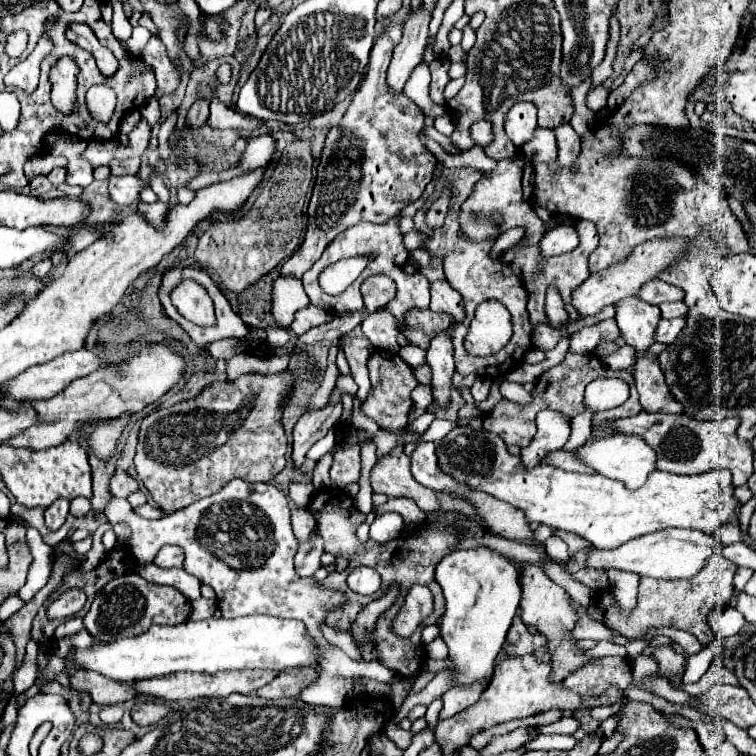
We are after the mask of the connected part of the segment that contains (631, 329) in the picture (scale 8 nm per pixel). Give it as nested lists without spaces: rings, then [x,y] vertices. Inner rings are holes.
[[[638,296],[622,298],[616,306],[616,324],[626,338],[626,344],[634,346],[638,352],[648,350],[654,344],[654,332],[660,322],[660,308],[640,300]]]

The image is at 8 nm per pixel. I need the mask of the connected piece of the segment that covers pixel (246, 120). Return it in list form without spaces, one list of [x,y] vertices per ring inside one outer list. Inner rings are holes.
[[[212,82],[212,98],[210,98],[210,118],[208,124],[212,128],[239,128],[245,130],[258,130],[262,126],[268,126],[266,122],[260,122],[258,118],[250,118],[250,116],[242,116],[239,112],[228,110],[224,106],[224,102],[218,100],[216,96],[216,82]]]

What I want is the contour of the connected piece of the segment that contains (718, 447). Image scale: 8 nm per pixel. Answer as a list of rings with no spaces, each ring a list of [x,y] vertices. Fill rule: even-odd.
[[[642,412],[630,418],[620,418],[616,422],[602,422],[602,428],[612,428],[616,432],[634,434],[644,438],[658,454],[658,470],[670,474],[702,474],[714,468],[726,468],[732,472],[734,486],[746,484],[752,476],[752,448],[736,436],[736,420],[728,418],[722,422],[702,422],[692,420],[688,414],[650,414]]]

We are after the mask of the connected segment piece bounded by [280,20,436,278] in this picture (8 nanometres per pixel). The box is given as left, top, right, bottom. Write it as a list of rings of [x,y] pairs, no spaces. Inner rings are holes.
[[[404,20],[390,22],[384,28],[370,52],[366,80],[358,94],[354,94],[338,128],[330,128],[328,132],[308,206],[308,230],[296,254],[282,264],[282,276],[302,278],[340,232],[360,220],[380,224],[394,218],[410,202],[416,202],[430,182],[436,158],[418,140],[422,114],[410,98],[404,94],[388,94],[384,86],[392,50],[400,42],[402,30]]]

